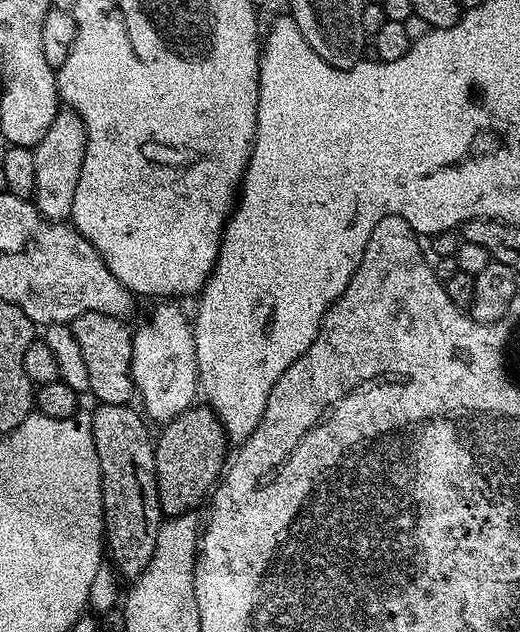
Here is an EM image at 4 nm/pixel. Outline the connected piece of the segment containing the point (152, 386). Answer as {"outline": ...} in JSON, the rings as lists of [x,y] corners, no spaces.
{"outline":[[[156,303],[152,309],[152,314],[141,323],[140,326],[135,326],[133,335],[132,335],[132,383],[135,389],[135,392],[138,394],[138,401],[144,404],[144,409],[142,408],[142,413],[149,422],[160,421],[159,423],[167,423],[172,421],[177,417],[182,411],[192,408],[194,402],[198,397],[198,374],[196,371],[196,361],[198,358],[198,344],[195,339],[192,338],[192,325],[190,324],[190,317],[183,313],[179,309],[179,304],[176,303]]]}

